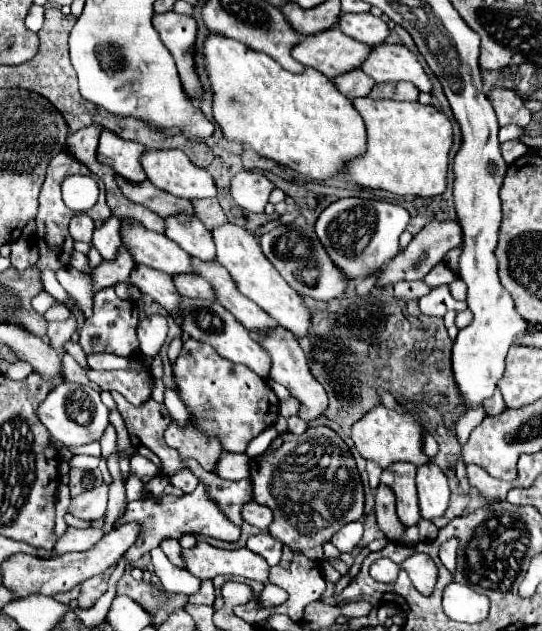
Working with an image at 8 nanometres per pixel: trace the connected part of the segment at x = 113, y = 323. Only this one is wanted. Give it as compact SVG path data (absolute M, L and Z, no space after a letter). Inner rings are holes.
M113 288L99 290L95 294L95 306L93 316L87 318L83 332L79 334L79 344L85 350L85 354L93 352L111 352L117 356L133 356L139 352L139 340L137 340L137 324L139 324L139 308L131 300L121 300ZM99 336L99 344L93 346L91 338Z

